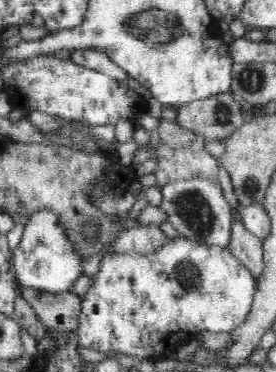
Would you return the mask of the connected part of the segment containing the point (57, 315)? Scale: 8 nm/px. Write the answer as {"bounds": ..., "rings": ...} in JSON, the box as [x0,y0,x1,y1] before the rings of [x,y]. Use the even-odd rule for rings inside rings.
{"bounds":[20,288,84,330],"rings":[[[27,288],[20,289],[20,294],[32,306],[45,326],[65,330],[77,329],[84,295],[69,291],[50,294]]]}

